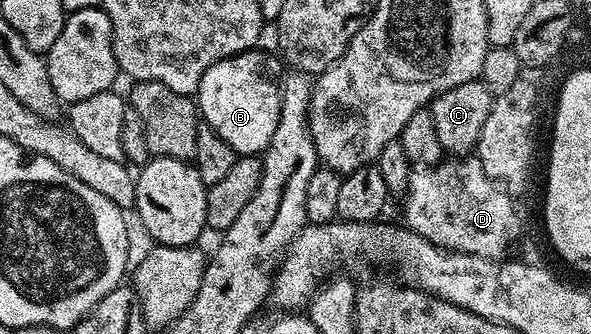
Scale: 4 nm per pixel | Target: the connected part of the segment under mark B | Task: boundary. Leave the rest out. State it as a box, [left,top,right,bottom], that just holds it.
[196,48,284,156]

